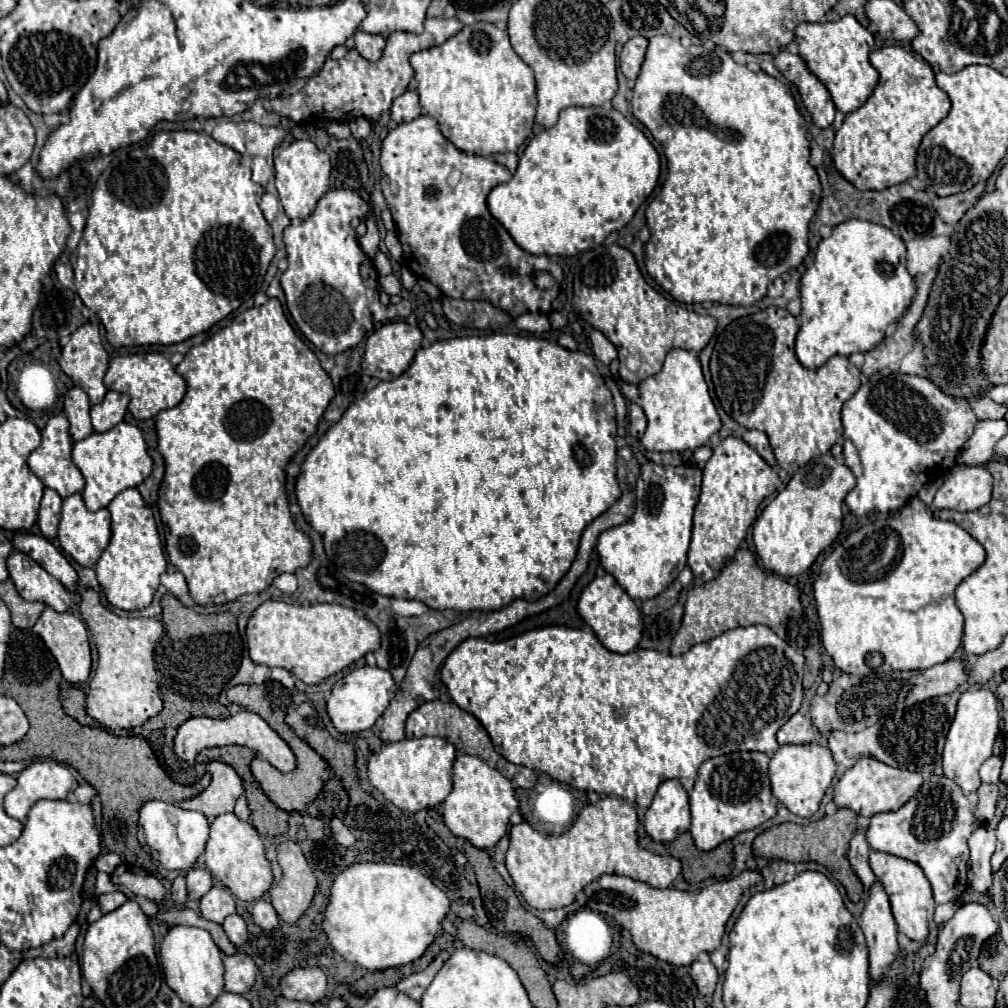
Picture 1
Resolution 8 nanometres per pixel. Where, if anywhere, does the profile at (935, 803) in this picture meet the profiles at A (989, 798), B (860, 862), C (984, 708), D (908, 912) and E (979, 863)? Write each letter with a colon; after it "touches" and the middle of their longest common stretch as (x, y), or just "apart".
A: touches (974, 808)
B: touches (867, 839)
C: touches (958, 785)
D: touches (915, 864)
E: touches (968, 855)

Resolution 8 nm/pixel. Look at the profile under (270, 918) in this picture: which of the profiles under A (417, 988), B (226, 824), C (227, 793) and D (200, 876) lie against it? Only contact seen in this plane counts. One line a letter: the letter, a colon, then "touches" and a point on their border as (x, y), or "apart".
A: apart
B: touches (257, 899)
C: apart
D: apart

